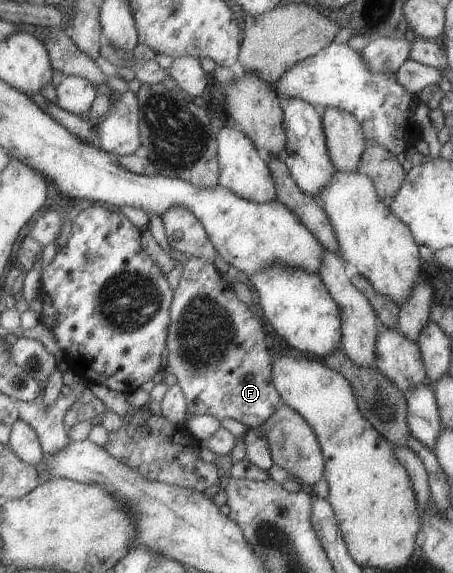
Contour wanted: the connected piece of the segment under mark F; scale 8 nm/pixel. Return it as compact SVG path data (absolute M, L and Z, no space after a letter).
M185 255L181 265L179 285L172 292L172 302L168 311L170 324L163 353L164 370L177 379L183 392L187 413L210 415L216 420L230 418L247 429L261 427L267 418L283 405L271 381L271 350L269 337L260 316L240 302L212 263L204 259Z

